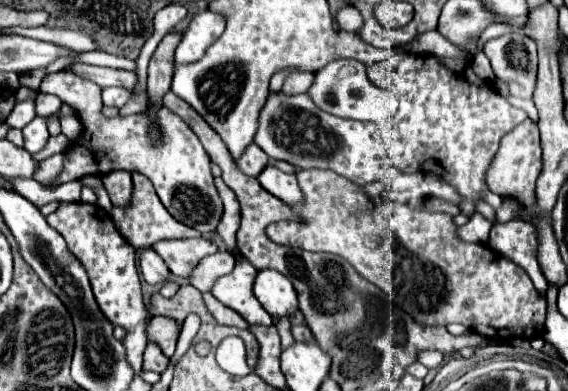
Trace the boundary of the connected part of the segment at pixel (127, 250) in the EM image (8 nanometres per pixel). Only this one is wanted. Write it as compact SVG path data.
M60 202L58 210L50 216L46 216L48 224L52 228L56 228L64 240L68 242L68 248L74 252L74 256L78 256L78 260L82 260L96 302L100 306L100 310L106 314L108 320L112 320L112 324L126 328L126 338L124 338L124 346L126 346L126 356L132 364L132 368L136 368L136 372L140 372L142 368L142 354L144 348L148 344L148 322L150 322L150 312L146 312L146 304L142 300L142 290L140 290L140 276L136 265L137 249L122 238L122 234L116 230L112 218L98 206L92 204L84 204L84 202Z

